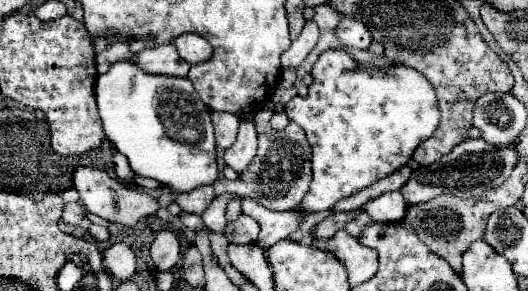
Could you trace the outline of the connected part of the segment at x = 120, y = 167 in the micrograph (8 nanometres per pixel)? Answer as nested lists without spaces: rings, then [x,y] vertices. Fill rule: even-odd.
[[[122,157],[122,159],[114,159],[114,171],[116,171],[116,175],[122,179],[122,181],[130,181],[132,179],[132,171],[130,171],[130,167],[128,167],[128,161],[126,161],[126,157]]]

